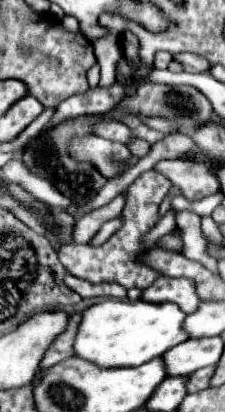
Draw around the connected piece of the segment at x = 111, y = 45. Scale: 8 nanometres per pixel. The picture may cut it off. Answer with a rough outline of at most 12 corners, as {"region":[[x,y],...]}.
{"region":[[115,35],[93,41],[101,87],[115,85],[115,63],[123,57]]}

